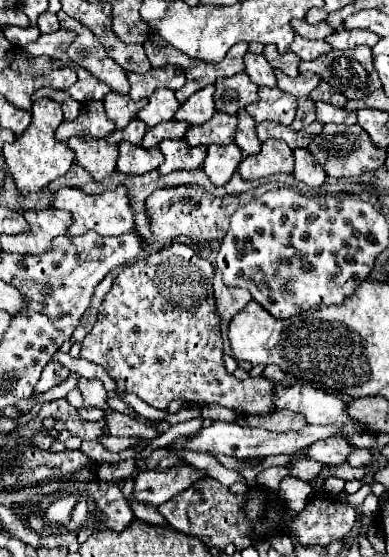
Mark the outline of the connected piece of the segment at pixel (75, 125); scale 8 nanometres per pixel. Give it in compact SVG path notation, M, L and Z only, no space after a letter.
M86 101L82 103L80 115L74 121L64 121L56 129L58 141L68 141L74 135L80 137L108 137L116 125L106 117L102 101Z

